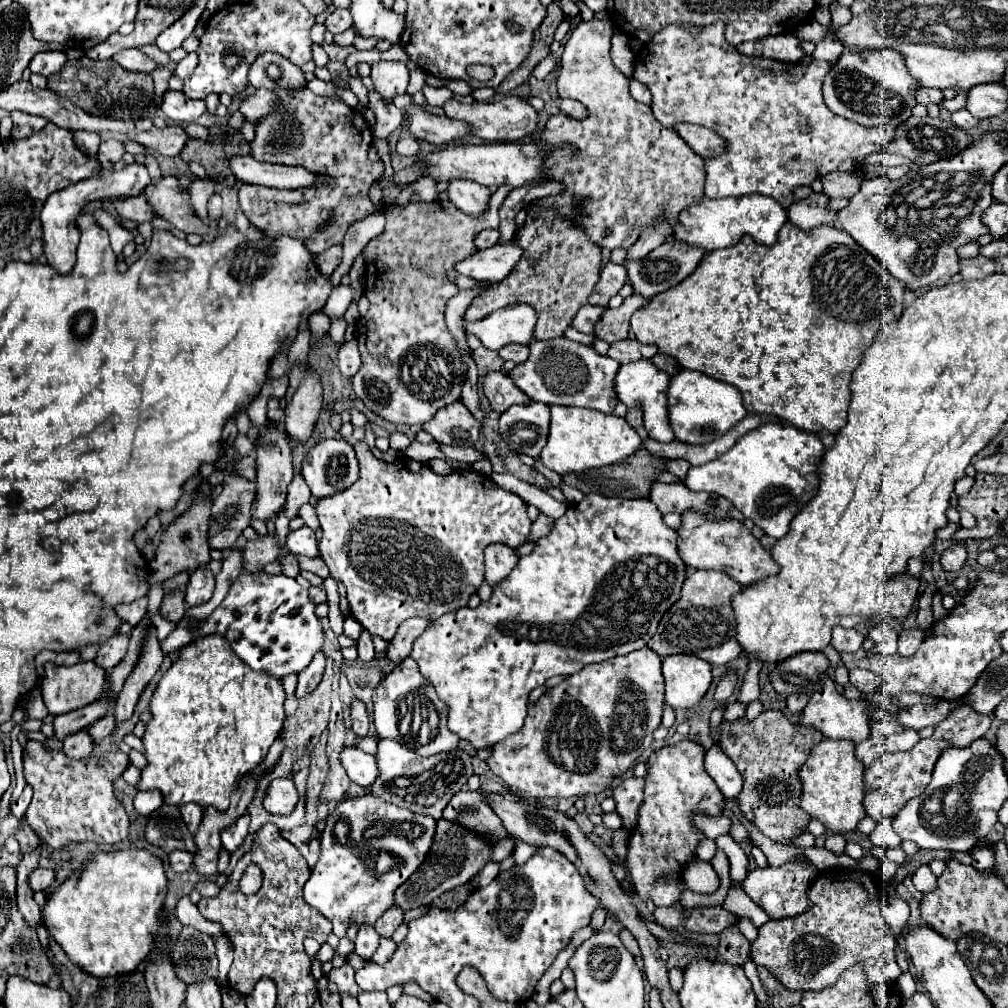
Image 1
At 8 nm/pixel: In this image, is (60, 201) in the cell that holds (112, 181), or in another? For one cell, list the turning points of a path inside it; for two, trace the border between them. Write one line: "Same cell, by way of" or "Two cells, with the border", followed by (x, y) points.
Same cell, by way of (86, 191)

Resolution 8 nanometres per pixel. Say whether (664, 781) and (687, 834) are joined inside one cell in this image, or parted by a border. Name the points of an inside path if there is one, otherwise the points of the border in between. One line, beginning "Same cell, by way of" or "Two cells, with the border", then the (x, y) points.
Same cell, by way of (673, 818)

